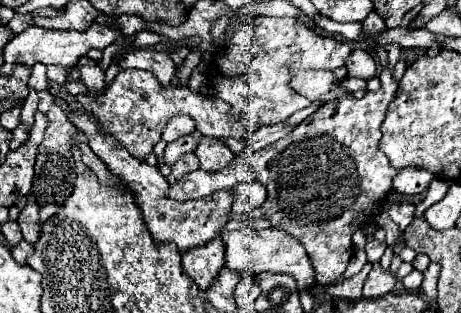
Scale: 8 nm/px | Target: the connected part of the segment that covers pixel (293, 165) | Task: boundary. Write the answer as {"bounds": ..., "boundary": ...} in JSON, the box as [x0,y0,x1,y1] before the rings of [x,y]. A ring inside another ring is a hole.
{"bounds":[167,44,401,286],"boundary":[[[389,44],[385,50],[389,52],[391,64],[381,72],[381,88],[377,92],[367,92],[361,100],[353,94],[329,100],[287,138],[259,152],[237,155],[219,172],[205,172],[201,168],[189,172],[171,184],[167,194],[173,200],[195,200],[215,190],[259,180],[269,188],[269,194],[275,194],[275,208],[267,214],[273,228],[289,232],[305,246],[315,268],[317,284],[329,286],[337,282],[353,256],[353,220],[363,222],[363,226],[373,222],[375,214],[381,210],[383,198],[387,198],[391,190],[391,180],[399,172],[379,150],[381,124],[399,88],[393,80],[393,66],[399,60],[401,48]]]}

